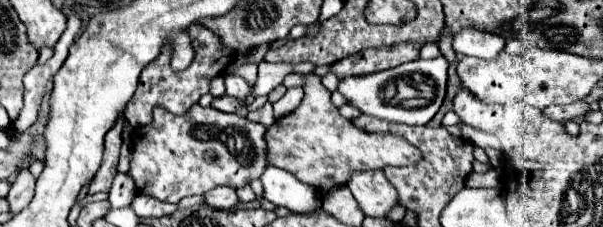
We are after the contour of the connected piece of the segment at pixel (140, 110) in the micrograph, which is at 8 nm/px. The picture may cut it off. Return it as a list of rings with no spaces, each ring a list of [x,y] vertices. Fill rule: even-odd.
[[[190,25],[188,29],[188,35],[190,35],[190,43],[194,45],[194,61],[190,63],[190,67],[186,67],[184,71],[174,71],[170,67],[170,51],[162,51],[154,63],[146,65],[144,71],[140,73],[140,81],[138,81],[138,89],[136,93],[132,95],[126,111],[124,111],[124,117],[134,125],[134,127],[142,127],[142,125],[148,125],[152,121],[152,111],[156,105],[162,105],[166,107],[170,113],[174,115],[184,115],[194,103],[198,103],[198,99],[208,93],[208,87],[210,87],[210,81],[220,75],[228,65],[230,61],[236,59],[236,53],[222,47],[220,39],[208,31],[206,27],[202,25]]]

